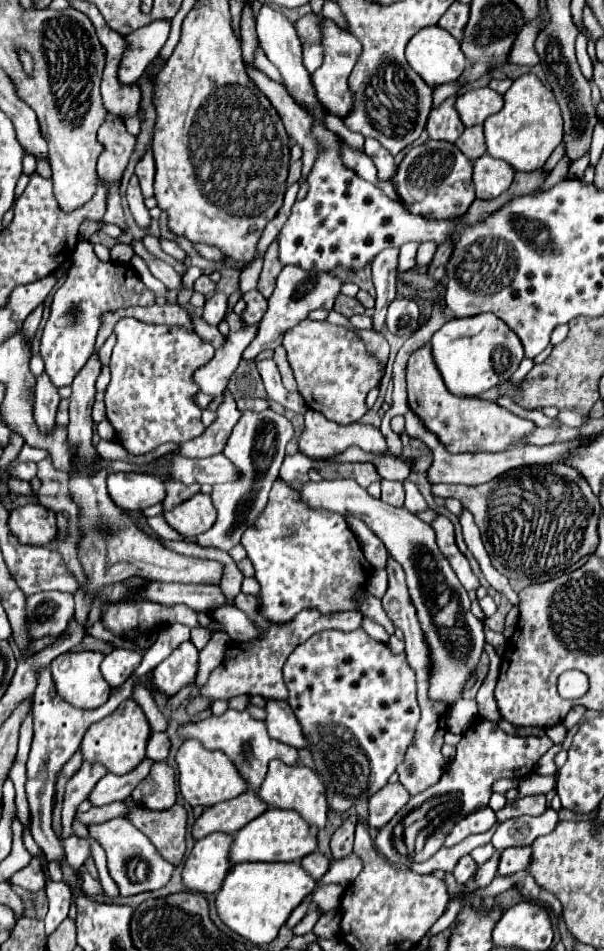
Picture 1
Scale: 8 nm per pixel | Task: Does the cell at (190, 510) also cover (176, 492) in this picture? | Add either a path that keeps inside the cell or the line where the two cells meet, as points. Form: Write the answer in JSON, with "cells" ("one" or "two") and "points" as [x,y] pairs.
{"cells":"two","points":[[163,514],[166,513],[166,510],[173,510],[177,505],[183,504],[185,501],[191,499],[191,497],[194,497],[197,493],[200,493]]}

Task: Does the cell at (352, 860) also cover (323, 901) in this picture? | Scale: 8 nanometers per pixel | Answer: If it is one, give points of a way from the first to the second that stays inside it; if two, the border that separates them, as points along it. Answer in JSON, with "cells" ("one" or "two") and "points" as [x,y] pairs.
{"cells":"two","points":[[319,883],[323,885],[329,883],[336,883],[342,885],[344,888]]}

